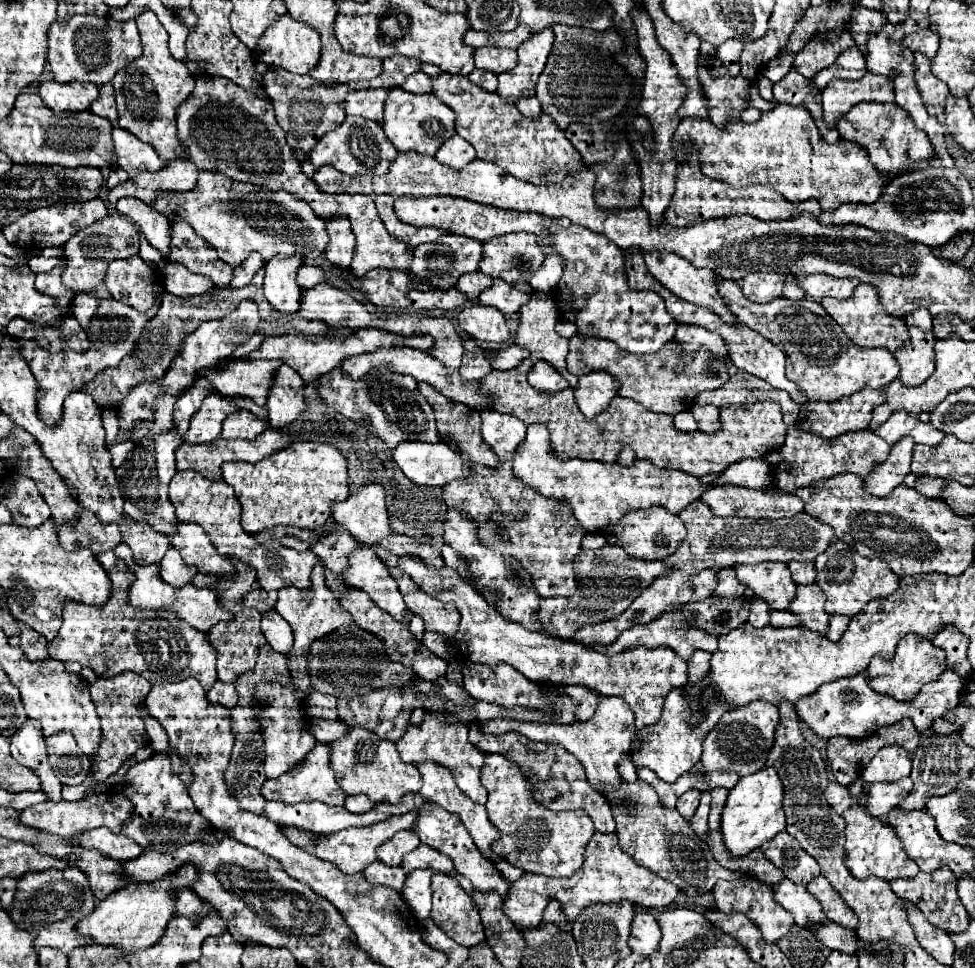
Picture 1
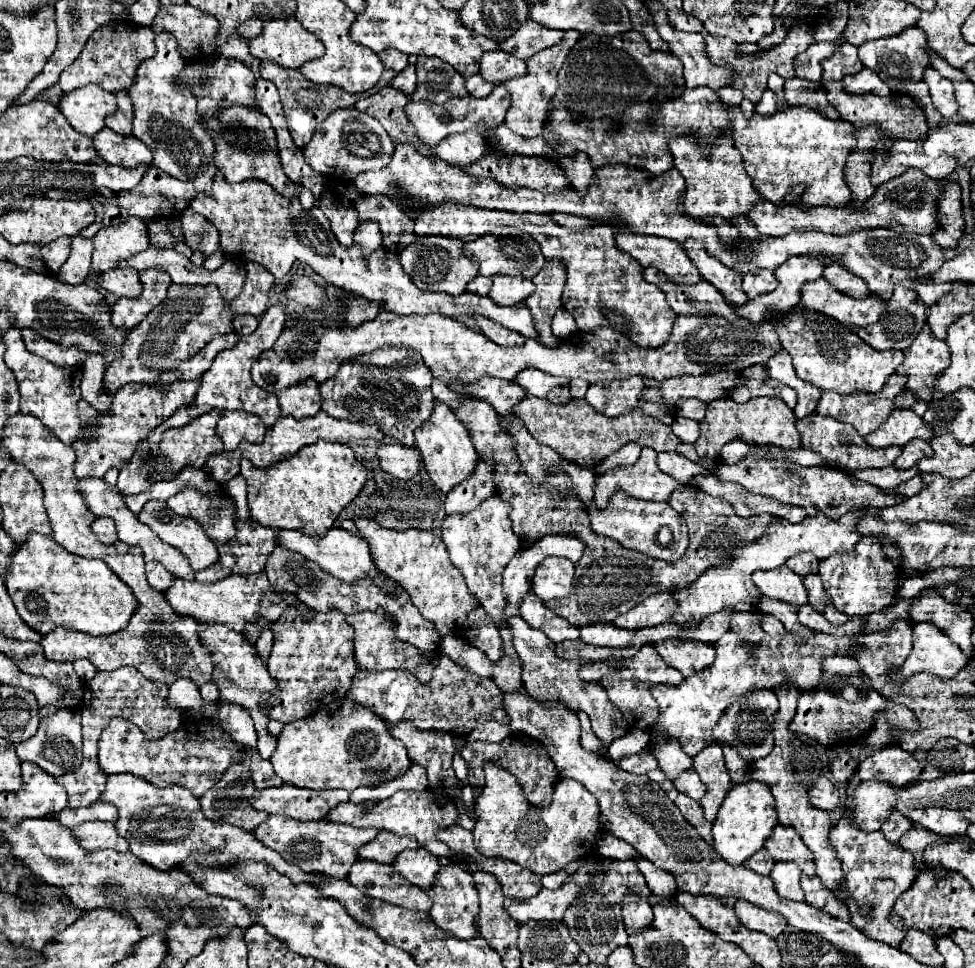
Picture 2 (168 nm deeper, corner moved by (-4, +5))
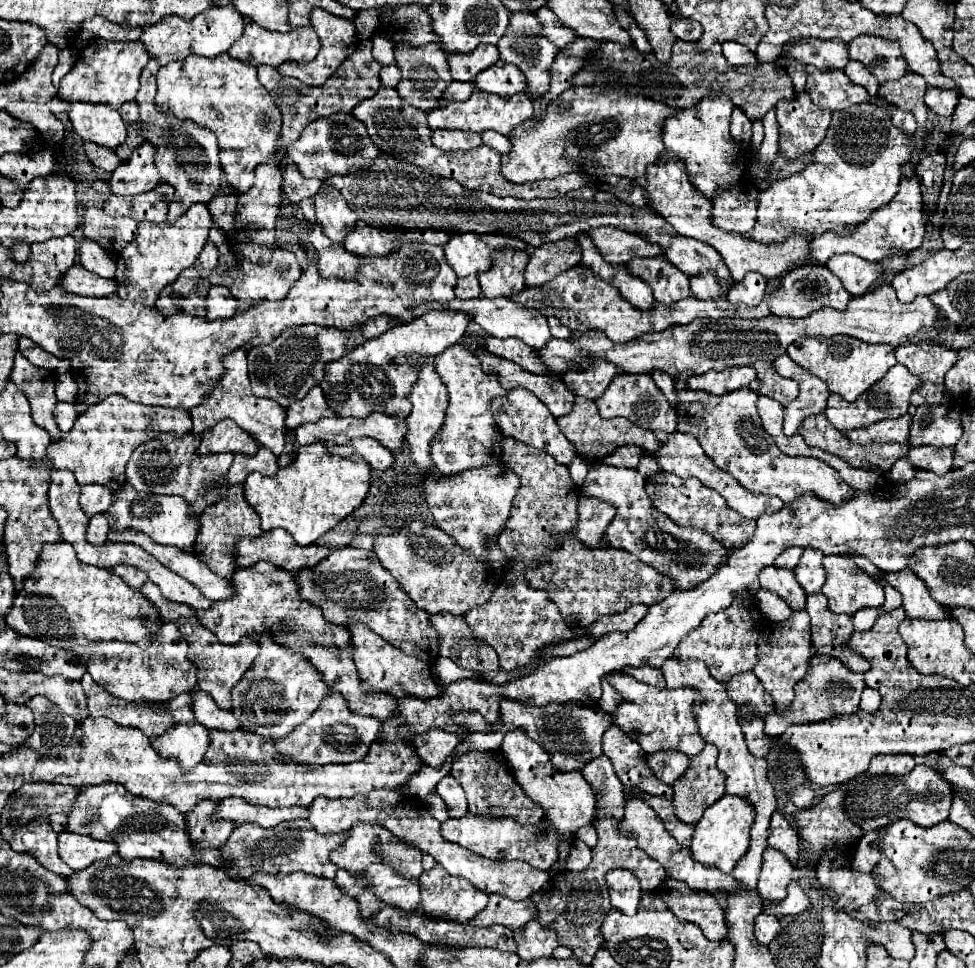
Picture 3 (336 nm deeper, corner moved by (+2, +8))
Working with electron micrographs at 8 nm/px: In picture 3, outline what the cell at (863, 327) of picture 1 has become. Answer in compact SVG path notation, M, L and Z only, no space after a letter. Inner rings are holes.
M801 266L795 268L793 272L785 274L781 288L769 298L769 308L775 316L791 316L791 318L803 318L809 312L815 312L817 308L835 308L835 310L845 310L849 304L851 296L843 288L841 280L833 276L825 266Z

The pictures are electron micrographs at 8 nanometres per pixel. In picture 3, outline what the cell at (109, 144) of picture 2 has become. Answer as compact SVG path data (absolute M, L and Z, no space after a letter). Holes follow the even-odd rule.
M85 142L83 144L85 148L85 154L87 158L101 170L107 170L107 172L113 172L117 166L121 166L121 158L115 154L115 150L111 148L101 148L99 144L93 144L93 142Z

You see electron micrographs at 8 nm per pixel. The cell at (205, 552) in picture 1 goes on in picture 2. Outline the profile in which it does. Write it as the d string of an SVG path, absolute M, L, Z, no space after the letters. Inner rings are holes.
M147 501L143 505L143 509L141 509L141 513L137 515L137 519L141 523L145 523L147 527L151 527L159 535L161 541L177 547L189 559L189 565L191 565L193 571L201 571L201 569L205 569L205 567L209 567L209 565L215 563L215 559L217 559L217 547L203 533L203 527L195 519L189 519L189 517L183 517L183 515L177 515L175 511L171 511L165 501Z

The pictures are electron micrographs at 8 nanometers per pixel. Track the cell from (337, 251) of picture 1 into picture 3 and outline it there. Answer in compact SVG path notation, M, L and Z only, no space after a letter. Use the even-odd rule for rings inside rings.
M323 184L319 192L315 194L315 212L317 212L317 222L323 226L323 232L333 240L333 242L343 242L347 232L355 226L355 222L361 218L361 214L355 214L341 192L329 184Z

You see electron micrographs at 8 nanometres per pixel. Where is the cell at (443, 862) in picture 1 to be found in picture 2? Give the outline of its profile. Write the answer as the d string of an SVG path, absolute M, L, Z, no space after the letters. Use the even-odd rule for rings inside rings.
M415 849L415 851L403 851L395 863L393 863L395 873L403 875L407 879L407 883L419 887L419 889L429 889L435 881L435 873L441 869L441 865L437 863L437 857L431 855L429 851Z

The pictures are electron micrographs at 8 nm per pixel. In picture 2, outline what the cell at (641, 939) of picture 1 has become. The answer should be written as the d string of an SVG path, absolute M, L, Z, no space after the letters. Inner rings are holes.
M629 893L623 901L621 915L627 933L635 935L635 931L647 931L647 927L651 927L651 905L645 897L637 897Z

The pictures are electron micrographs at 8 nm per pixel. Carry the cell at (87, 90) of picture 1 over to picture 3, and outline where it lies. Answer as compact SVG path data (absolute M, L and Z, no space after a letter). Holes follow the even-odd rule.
M71 104L69 120L75 134L79 134L83 140L107 148L119 146L127 136L119 112L109 108L109 104Z

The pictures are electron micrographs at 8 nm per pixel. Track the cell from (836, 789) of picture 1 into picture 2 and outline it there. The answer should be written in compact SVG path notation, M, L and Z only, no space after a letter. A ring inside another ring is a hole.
M819 777L813 787L809 789L809 803L815 809L821 811L833 811L841 807L841 799L839 799L839 791L835 789L835 785L827 779L827 777Z

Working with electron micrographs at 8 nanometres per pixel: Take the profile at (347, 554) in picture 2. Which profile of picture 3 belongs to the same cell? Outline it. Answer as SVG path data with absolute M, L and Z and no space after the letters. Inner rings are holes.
M275 528L273 532L263 532L257 538L243 538L237 544L237 566L251 566L259 560L267 560L287 572L297 572L319 564L329 556L329 552L331 548L321 548L317 544L301 548L299 544L293 544L293 536L289 536L289 532Z

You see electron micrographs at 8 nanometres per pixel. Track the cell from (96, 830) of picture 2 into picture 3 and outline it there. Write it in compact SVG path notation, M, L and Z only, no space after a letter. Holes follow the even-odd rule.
M69 830L59 832L59 856L73 870L83 870L95 860L109 858L117 850L117 844L105 840L93 840L93 836L73 834Z

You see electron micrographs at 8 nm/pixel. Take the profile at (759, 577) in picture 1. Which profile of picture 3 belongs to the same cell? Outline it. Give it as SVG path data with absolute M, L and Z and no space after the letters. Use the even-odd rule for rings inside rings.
M763 568L759 574L759 582L761 588L777 594L779 598L783 598L793 610L805 610L805 590L799 586L795 572L787 570L787 568Z

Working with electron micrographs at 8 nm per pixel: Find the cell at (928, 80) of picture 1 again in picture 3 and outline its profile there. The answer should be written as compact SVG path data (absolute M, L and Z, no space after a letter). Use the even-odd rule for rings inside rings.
M927 88L925 92L925 104L939 116L951 116L955 112L957 102L959 102L959 96L955 90Z

